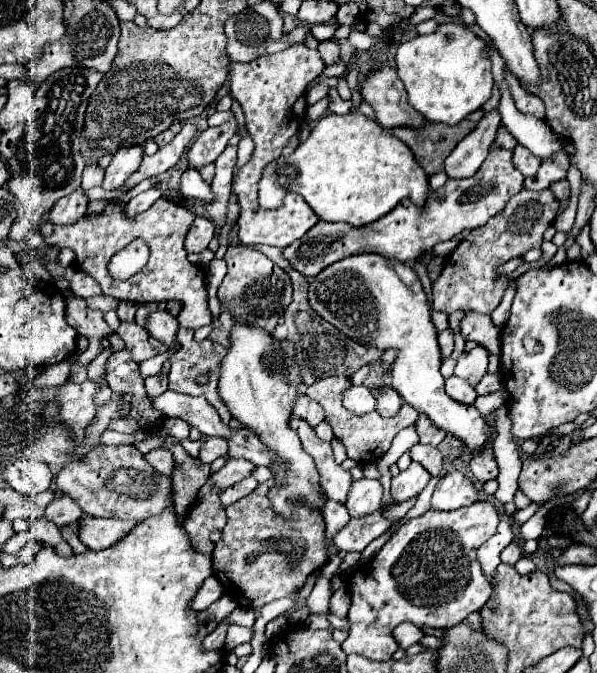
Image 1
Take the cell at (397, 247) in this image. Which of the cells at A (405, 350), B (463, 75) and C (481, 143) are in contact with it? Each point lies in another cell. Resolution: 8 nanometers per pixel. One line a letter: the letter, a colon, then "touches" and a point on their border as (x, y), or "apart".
A: touches (347, 257)
B: apart
C: touches (476, 170)

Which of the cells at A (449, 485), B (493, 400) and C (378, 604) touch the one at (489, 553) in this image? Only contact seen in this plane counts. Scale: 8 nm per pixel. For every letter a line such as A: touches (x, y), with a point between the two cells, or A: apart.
A: apart
B: apart
C: touches (480, 546)

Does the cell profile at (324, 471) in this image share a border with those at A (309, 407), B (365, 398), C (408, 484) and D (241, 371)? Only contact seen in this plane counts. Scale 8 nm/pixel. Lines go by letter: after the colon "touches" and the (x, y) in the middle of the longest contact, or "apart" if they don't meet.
A: touches (303, 419)
B: apart
C: apart
D: touches (306, 453)

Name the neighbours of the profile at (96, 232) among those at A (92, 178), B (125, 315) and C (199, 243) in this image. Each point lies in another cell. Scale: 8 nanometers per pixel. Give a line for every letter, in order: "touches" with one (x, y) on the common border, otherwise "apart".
A: apart
B: touches (128, 301)
C: touches (185, 236)

